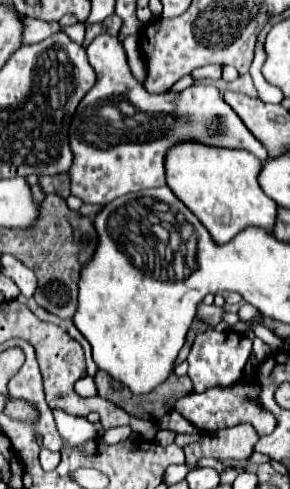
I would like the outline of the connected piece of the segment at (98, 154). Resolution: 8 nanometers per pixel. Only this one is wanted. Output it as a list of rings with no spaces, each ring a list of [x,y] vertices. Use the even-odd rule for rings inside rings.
[[[102,33],[88,45],[88,59],[90,65],[96,71],[96,83],[94,87],[84,95],[80,101],[72,123],[70,123],[70,149],[74,155],[74,161],[70,165],[70,183],[72,183],[72,195],[82,199],[82,203],[92,205],[106,205],[116,197],[122,197],[124,193],[152,189],[166,185],[164,179],[164,155],[170,145],[176,145],[178,141],[202,141],[214,147],[228,147],[228,149],[246,149],[254,153],[260,161],[266,161],[268,151],[264,145],[246,129],[246,125],[240,121],[240,117],[232,111],[232,107],[222,99],[220,91],[212,85],[194,85],[184,89],[182,93],[162,93],[154,95],[148,93],[140,81],[130,71],[126,49],[120,39]]]

